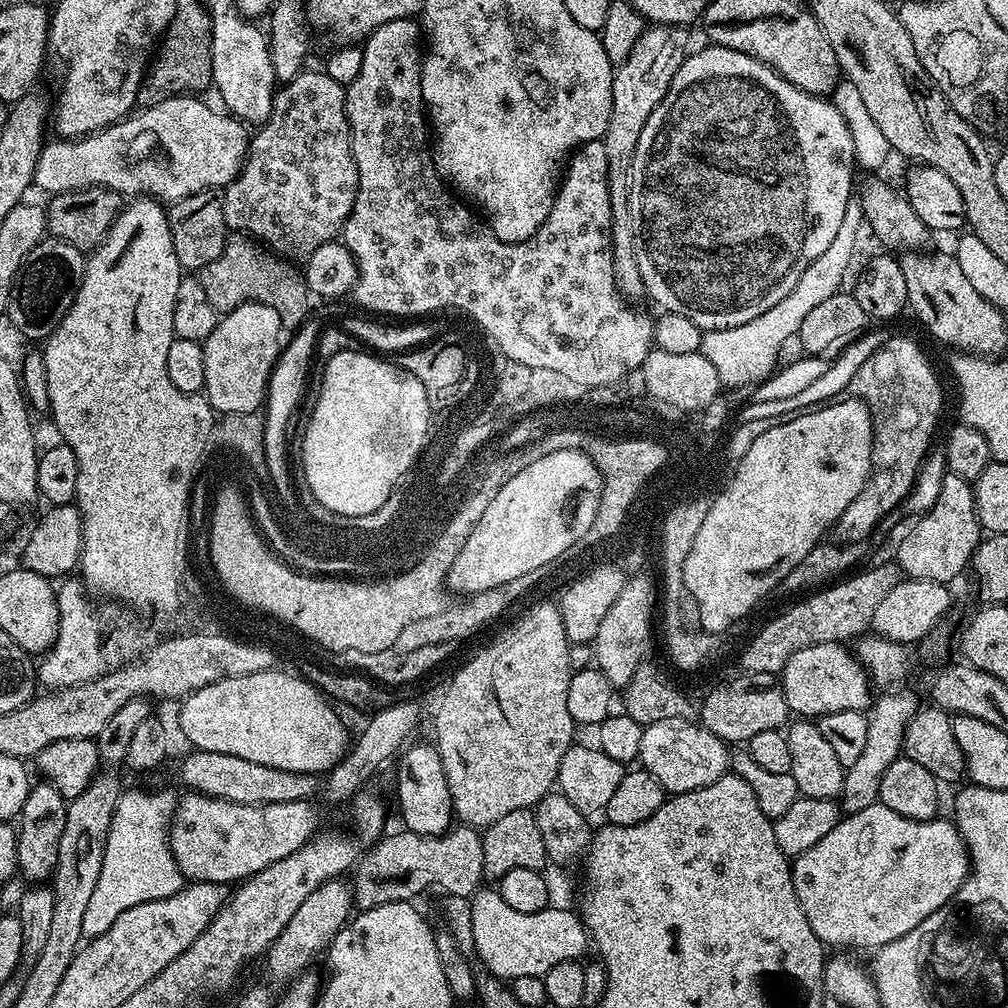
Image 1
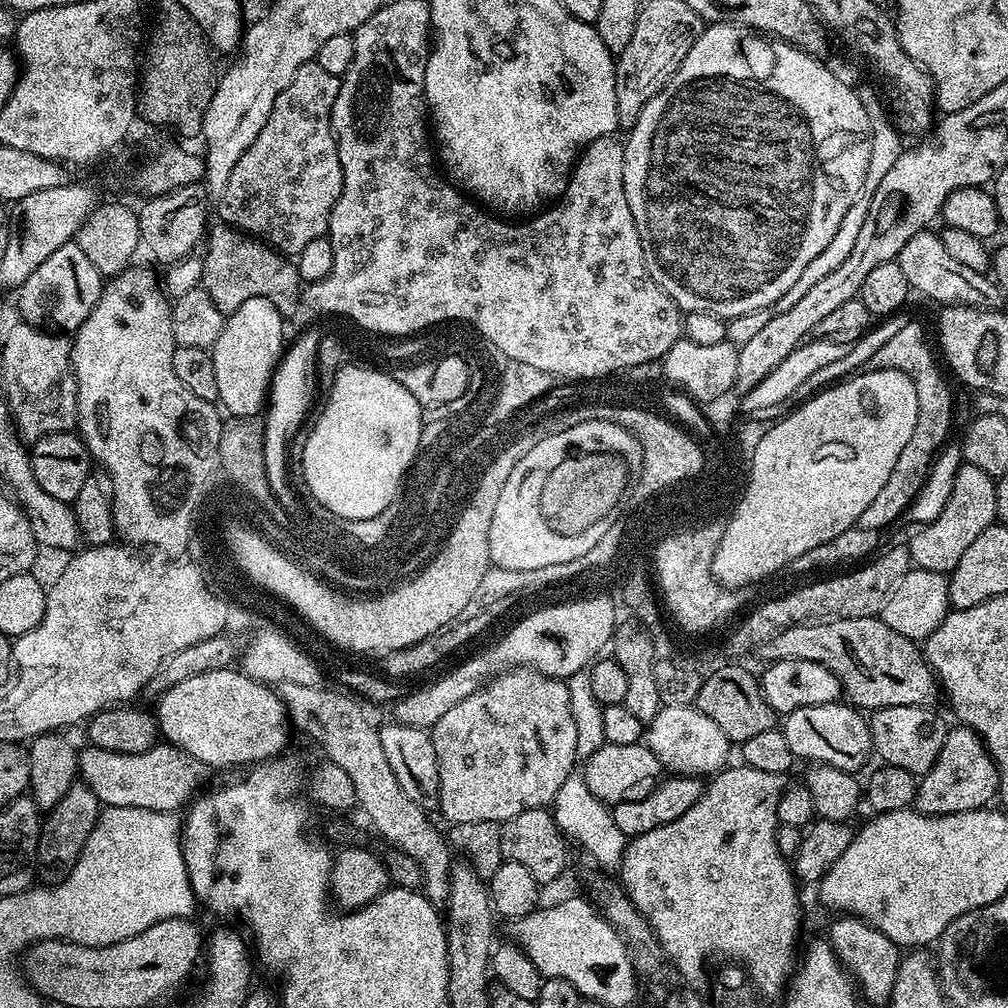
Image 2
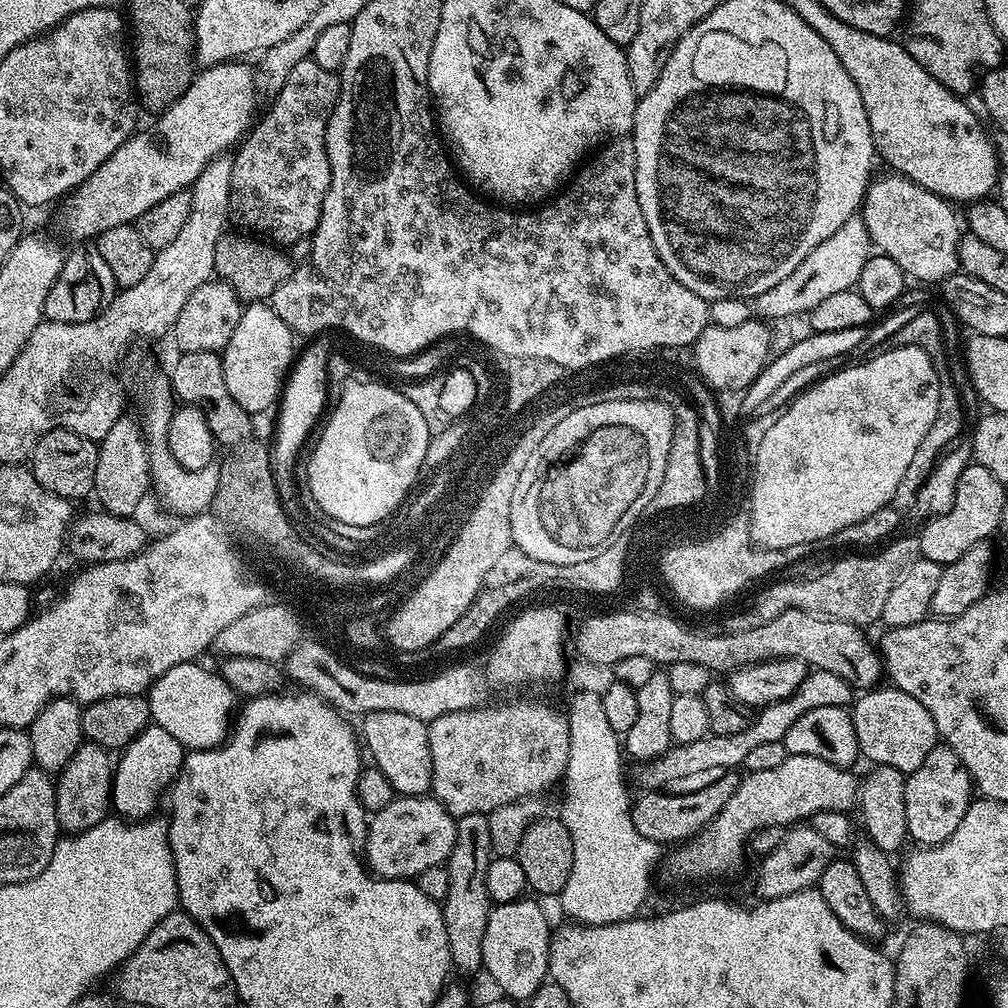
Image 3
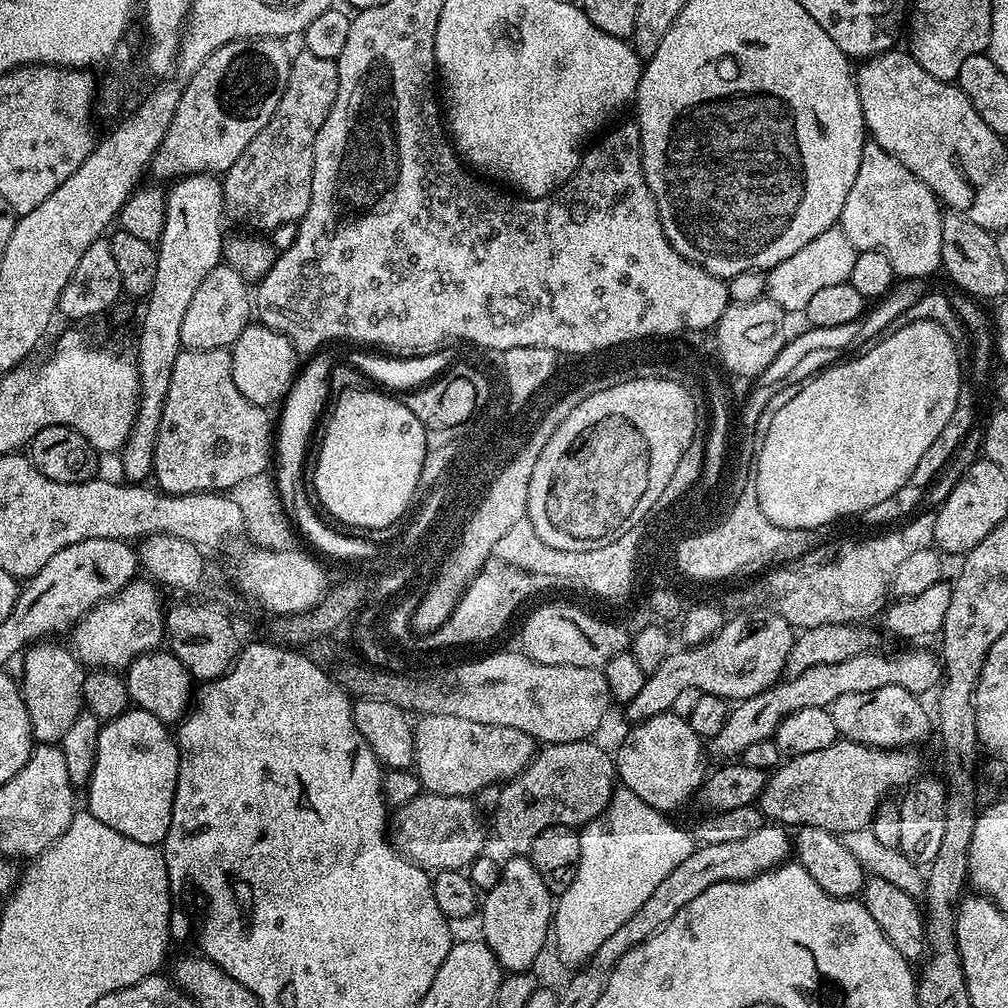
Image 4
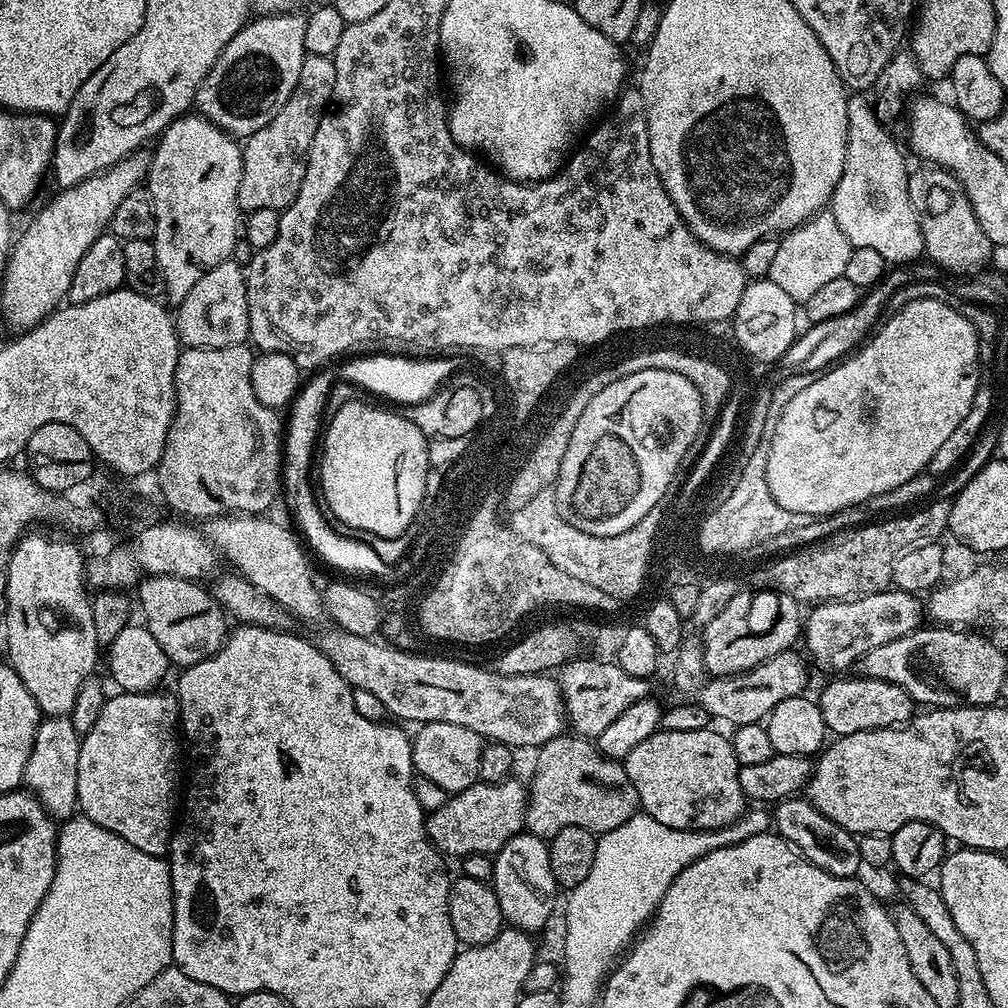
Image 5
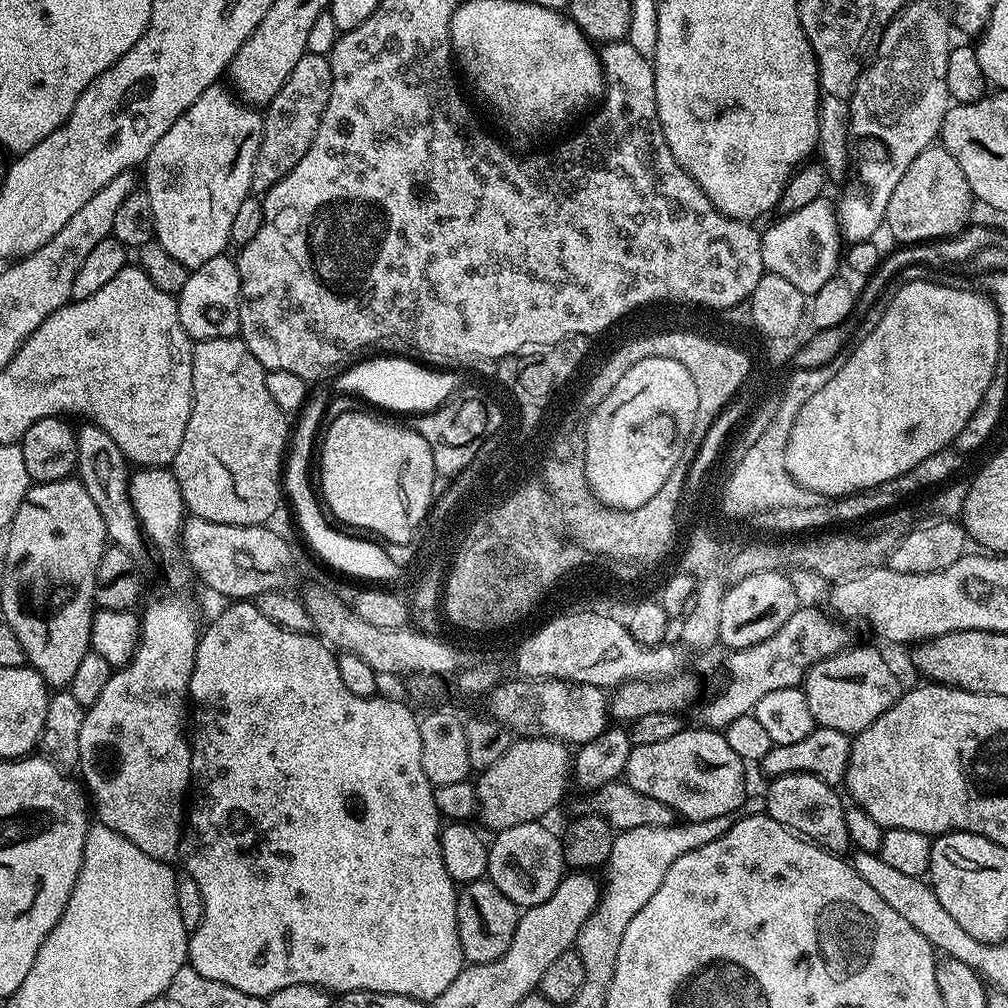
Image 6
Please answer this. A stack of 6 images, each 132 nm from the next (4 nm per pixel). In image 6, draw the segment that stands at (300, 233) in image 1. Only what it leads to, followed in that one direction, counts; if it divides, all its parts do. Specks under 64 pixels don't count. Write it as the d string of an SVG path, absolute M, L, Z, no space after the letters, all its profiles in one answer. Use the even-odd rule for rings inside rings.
M305 52L294 70L290 70L290 78L274 94L274 98L263 109L264 129L258 146L256 160L252 164L252 192L263 194L298 162L302 162L302 154L310 150L310 142L314 142L314 134L318 134L318 122L322 122L322 114L326 110L326 102L330 102L332 89L332 61L328 56Z

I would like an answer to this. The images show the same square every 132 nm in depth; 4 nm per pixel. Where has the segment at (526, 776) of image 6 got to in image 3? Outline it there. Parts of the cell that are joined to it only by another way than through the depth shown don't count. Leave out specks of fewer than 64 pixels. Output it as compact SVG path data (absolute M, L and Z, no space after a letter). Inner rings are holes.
M431 794L422 796L397 795L388 805L383 806L382 810L371 813L362 859L375 875L385 880L412 880L413 878L419 878L426 870L430 870L430 866L447 865L448 855L454 850L456 822L457 817L451 816L440 805L439 800Z

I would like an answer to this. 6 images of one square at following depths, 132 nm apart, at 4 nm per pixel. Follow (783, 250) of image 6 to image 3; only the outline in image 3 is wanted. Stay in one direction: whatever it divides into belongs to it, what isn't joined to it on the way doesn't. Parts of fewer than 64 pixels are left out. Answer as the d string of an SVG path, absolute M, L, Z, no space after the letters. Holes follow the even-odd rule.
M859 215L850 217L842 222L842 226L838 226L838 230L834 230L834 234L830 234L830 238L826 238L826 242L814 246L814 250L810 250L810 254L806 254L806 258L802 258L802 262L798 262L798 266L794 266L794 270L786 274L782 282L778 282L778 286L755 297L755 315L768 322L784 320L787 316L803 317L828 296L855 288L858 274L862 274L862 266L866 266L873 252L874 245L863 219Z

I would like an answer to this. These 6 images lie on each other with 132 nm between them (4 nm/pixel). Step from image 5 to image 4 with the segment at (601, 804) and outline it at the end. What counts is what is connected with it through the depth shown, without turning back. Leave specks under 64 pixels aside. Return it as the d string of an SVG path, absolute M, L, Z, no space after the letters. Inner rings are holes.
M591 739L578 742L562 742L541 747L533 756L527 768L520 775L507 781L502 787L501 798L494 813L496 819L496 836L508 854L528 854L532 851L534 838L550 826L565 824L567 828L579 829L598 818L612 800L612 793L618 787L616 761L613 753L598 745Z

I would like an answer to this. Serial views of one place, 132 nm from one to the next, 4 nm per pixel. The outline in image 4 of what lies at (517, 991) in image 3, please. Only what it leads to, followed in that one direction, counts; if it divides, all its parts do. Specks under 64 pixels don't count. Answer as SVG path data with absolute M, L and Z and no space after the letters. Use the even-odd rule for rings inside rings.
M512 854L507 857L508 861L503 861L500 877L498 878L498 886L494 886L488 891L488 893L483 897L482 907L478 912L478 921L480 920L480 924L484 927L484 933L482 933L482 939L484 943L490 946L490 950L495 954L498 958L498 962L500 963L501 969L507 970L509 973L513 972L527 972L533 966L532 963L535 962L536 959L540 956L540 951L544 948L544 943L549 943L550 940L550 929L552 927L552 918L554 915L554 893L551 892L550 889L546 886L546 882L542 882L542 874L538 874L538 870L534 870L534 866L532 865L531 859L527 855L524 854Z

